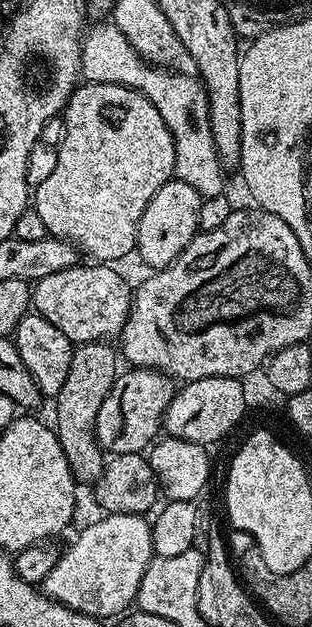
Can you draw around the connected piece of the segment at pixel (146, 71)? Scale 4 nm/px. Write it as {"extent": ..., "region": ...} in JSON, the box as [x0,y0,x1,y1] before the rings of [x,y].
{"extent":[81,21,227,199],"region":[[[112,21],[92,27],[88,28],[81,41],[81,79],[86,83],[123,85],[143,93],[143,97],[159,109],[159,117],[167,121],[167,129],[171,129],[171,137],[175,141],[174,176],[187,181],[187,185],[195,185],[195,189],[206,199],[222,194],[226,190],[227,171],[221,166],[215,137],[211,137],[209,98],[200,78],[196,74],[185,74],[149,63]]]}

